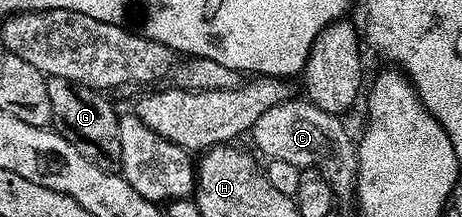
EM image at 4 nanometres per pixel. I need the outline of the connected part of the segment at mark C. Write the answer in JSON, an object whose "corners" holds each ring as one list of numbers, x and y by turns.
{"corners":[[287,98,283,104,264,110,252,129,254,144,271,160,292,162,299,170,317,169,332,186,339,201,355,195,358,182,358,146,355,137,346,133,339,117,320,110,305,98]]}

